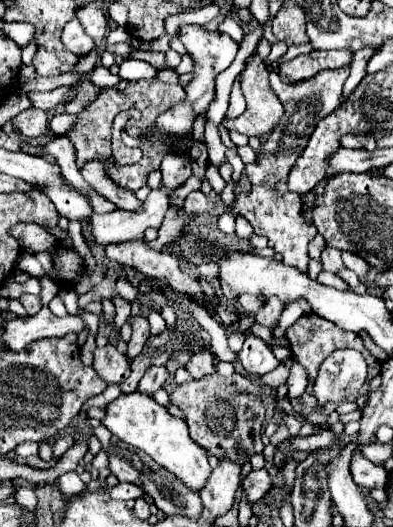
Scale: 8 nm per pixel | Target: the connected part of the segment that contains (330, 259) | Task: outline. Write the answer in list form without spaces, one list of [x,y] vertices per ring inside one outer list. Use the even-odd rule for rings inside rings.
[[[324,247],[324,249],[322,249],[322,255],[320,255],[320,265],[322,265],[322,269],[332,271],[332,273],[336,273],[338,269],[342,269],[344,263],[342,263],[342,259],[340,259],[340,253],[342,253],[340,249]]]

